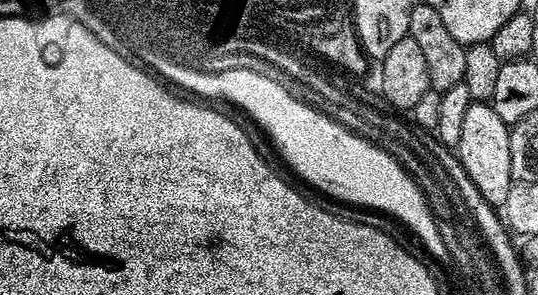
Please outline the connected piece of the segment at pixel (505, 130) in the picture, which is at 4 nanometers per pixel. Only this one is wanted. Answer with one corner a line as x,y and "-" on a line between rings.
471,103
468,112
464,114
463,132
460,135
460,143
456,146
456,152
464,171
468,171
468,179
476,183
480,195
488,199
496,207
501,207
511,185
512,179
512,154
508,152
508,139
510,138
510,126
496,115
493,104

